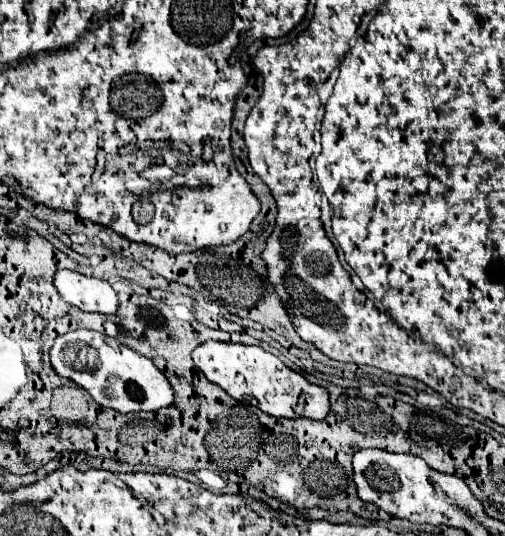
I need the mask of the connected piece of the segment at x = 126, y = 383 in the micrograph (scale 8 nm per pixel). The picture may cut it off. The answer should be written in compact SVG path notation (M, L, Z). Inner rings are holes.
M88 329L64 333L54 341L50 359L60 377L72 379L76 385L84 387L102 407L110 407L120 413L132 413L156 411L174 403L174 389L166 375L148 357L132 351L118 339L104 333Z

